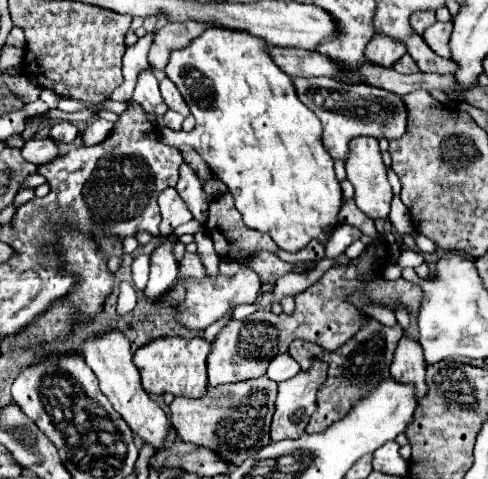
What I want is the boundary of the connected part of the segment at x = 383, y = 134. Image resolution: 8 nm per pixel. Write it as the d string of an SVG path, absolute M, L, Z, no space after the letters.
M296 77L292 81L300 101L306 107L310 107L314 115L322 121L324 145L332 155L332 159L340 159L342 163L346 163L350 141L358 135L394 141L406 133L408 109L404 101L390 91L366 83L340 83L338 79L330 77L312 77L312 79Z

